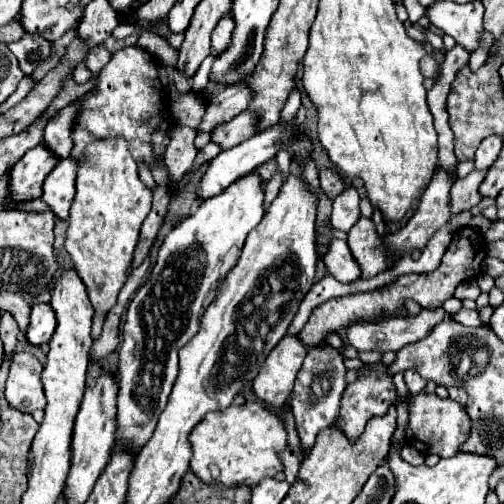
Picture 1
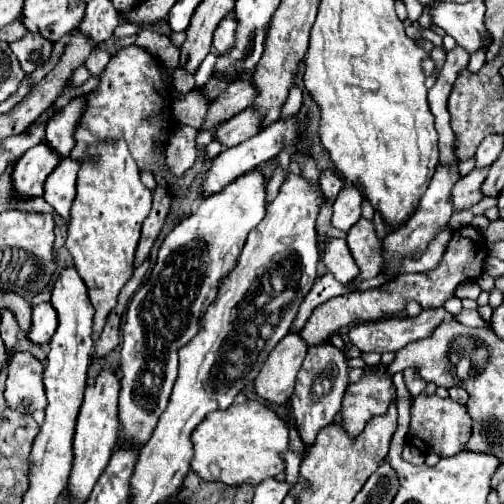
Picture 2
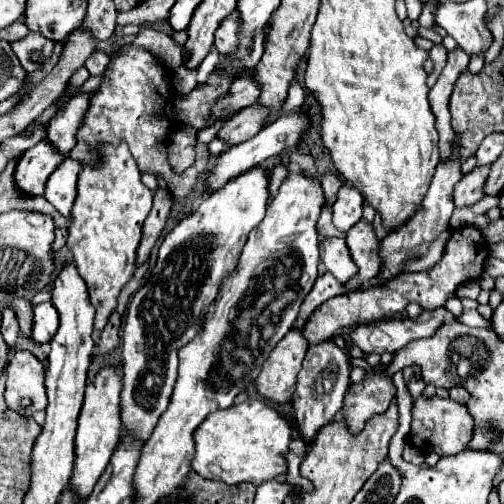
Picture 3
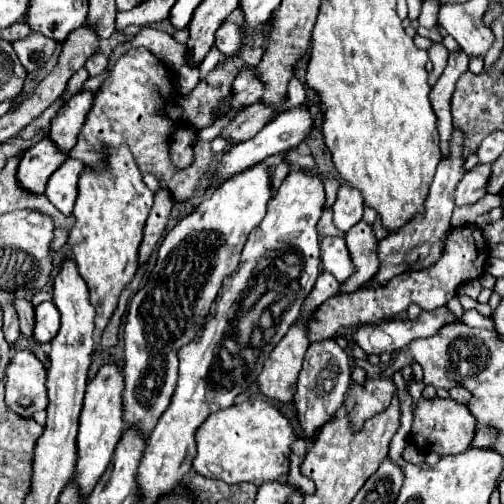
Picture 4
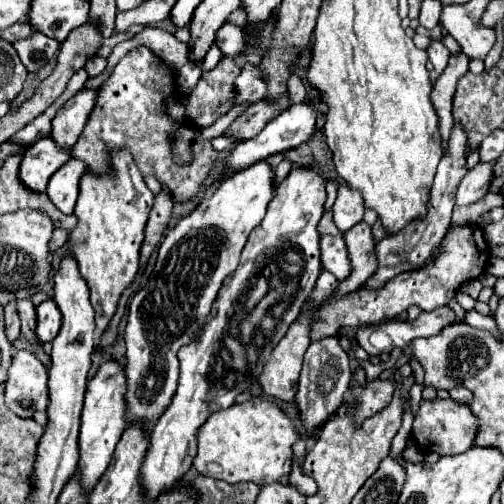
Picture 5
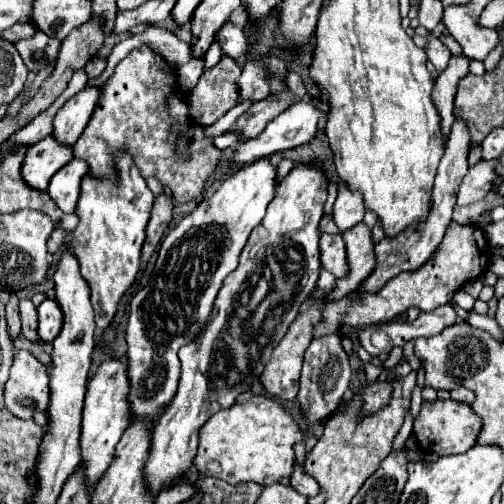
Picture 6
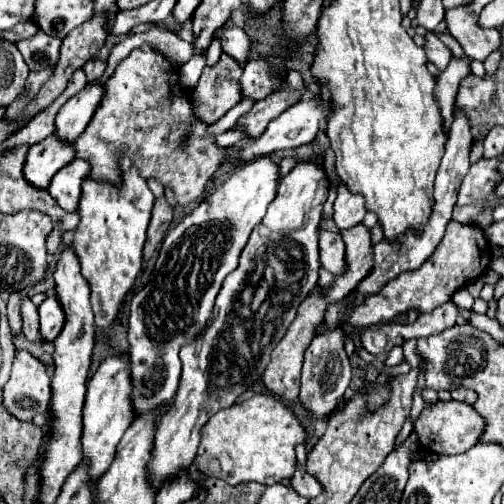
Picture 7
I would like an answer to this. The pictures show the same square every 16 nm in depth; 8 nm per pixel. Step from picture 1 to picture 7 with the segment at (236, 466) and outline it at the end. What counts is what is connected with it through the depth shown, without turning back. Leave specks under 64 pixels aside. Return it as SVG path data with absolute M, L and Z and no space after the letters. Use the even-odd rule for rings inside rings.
M256 394L246 402L234 404L230 408L224 408L208 420L204 426L204 440L200 442L196 466L204 476L214 476L220 480L226 480L230 486L244 484L244 482L260 482L260 484L280 484L284 480L290 480L296 470L296 446L304 444L308 438L308 432L302 424L302 420L294 414L290 406L282 402L282 398L274 394Z

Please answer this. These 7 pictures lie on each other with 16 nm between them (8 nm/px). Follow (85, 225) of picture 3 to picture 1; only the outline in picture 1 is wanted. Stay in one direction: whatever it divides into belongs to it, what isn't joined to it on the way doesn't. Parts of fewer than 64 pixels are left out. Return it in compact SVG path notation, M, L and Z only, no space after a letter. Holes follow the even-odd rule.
M124 140L88 144L84 160L78 160L78 166L76 198L70 208L64 248L70 252L74 268L88 288L90 302L96 310L92 338L98 340L106 314L114 308L120 288L132 274L134 248L140 238L140 226L152 206L152 190L142 184L138 164Z

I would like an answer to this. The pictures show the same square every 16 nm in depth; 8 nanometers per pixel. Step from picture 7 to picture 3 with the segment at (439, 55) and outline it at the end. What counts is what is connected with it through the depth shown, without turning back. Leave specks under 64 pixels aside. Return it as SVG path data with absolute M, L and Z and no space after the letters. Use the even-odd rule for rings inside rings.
M434 44L428 54L430 54L430 60L434 63L434 69L427 78L426 83L429 88L432 88L442 72L446 60L448 60L448 50L442 44Z

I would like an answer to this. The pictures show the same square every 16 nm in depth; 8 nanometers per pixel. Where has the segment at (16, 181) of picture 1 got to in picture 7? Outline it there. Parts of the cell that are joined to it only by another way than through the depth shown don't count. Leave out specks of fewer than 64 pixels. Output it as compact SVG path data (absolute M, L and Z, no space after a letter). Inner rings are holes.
M52 134L46 140L30 146L24 164L24 176L28 176L32 184L48 188L52 176L66 164L70 164L74 158L76 158L74 144L62 142L58 140L56 134Z

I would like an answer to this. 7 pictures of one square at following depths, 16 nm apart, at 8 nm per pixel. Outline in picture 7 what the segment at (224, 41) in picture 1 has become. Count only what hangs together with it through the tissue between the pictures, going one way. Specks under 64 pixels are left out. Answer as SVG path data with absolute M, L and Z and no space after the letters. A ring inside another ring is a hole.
M238 26L226 28L226 32L220 36L220 42L222 42L222 50L228 56L238 60L240 64L248 62L250 52L252 52L252 40L248 38L248 34L242 28L238 28Z

